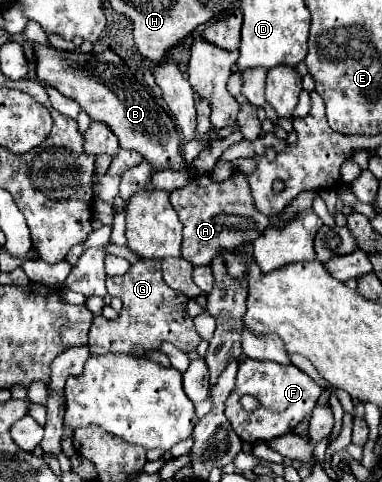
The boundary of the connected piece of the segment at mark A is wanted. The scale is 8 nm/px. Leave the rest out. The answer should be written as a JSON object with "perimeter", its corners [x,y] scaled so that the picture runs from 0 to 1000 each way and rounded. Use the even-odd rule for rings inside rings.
{"perimeter":[[[610,355],[589,376],[558,376],[552,359],[531,359],[505,367],[484,388],[458,392],[448,400],[448,425],[458,429],[474,463],[479,463],[479,508],[474,529],[505,550],[547,550],[568,521],[615,521],[620,512],[657,508],[699,471],[725,467],[730,459],[762,459],[783,442],[809,438],[819,417],[835,400],[830,396],[793,396],[783,400],[736,442],[725,446],[688,446],[662,417],[647,367],[631,355]],[[594,450],[626,450],[626,471],[599,471]]]}

